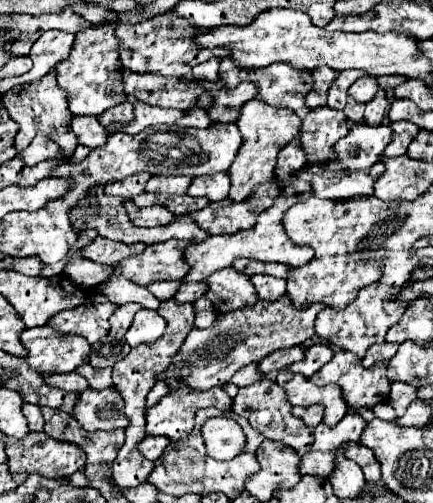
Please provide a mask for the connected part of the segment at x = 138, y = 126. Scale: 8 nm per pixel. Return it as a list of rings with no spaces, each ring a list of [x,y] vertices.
[[[135,102],[135,120],[127,126],[113,124],[113,130],[125,132],[125,134],[139,134],[151,126],[163,126],[163,124],[171,126],[181,114],[183,114],[181,110],[165,110],[165,108],[149,106],[145,102]]]

